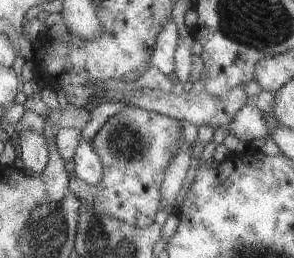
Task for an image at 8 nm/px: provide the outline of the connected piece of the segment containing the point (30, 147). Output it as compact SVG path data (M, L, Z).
M31 128L23 130L20 137L20 159L24 163L24 169L33 175L39 175L45 170L47 163L47 138L45 134Z

